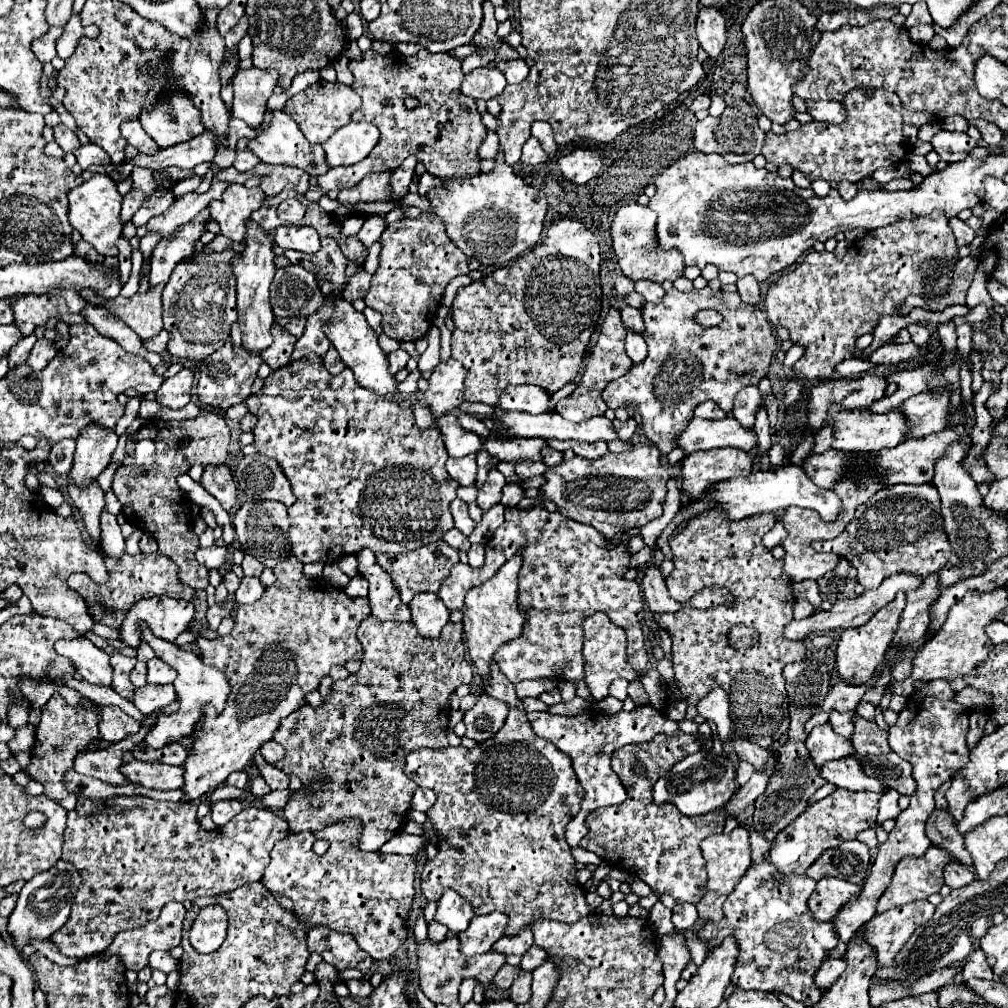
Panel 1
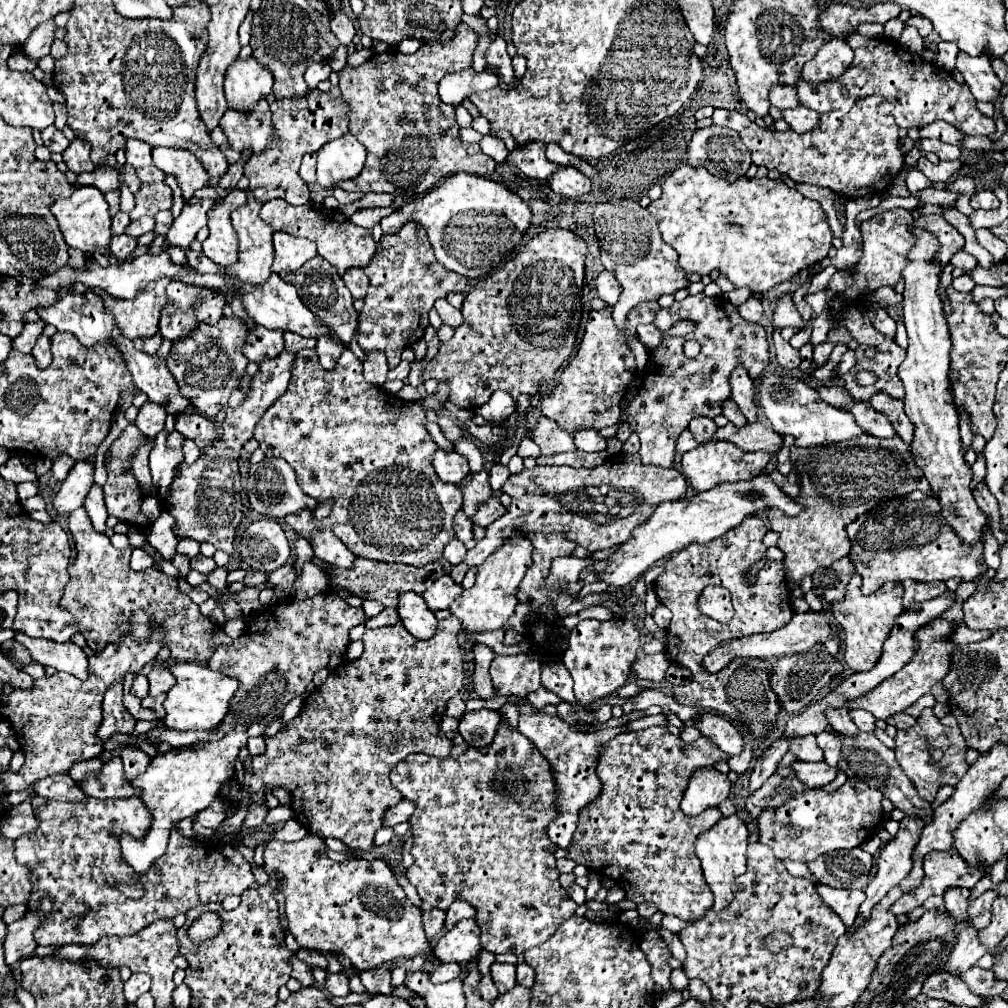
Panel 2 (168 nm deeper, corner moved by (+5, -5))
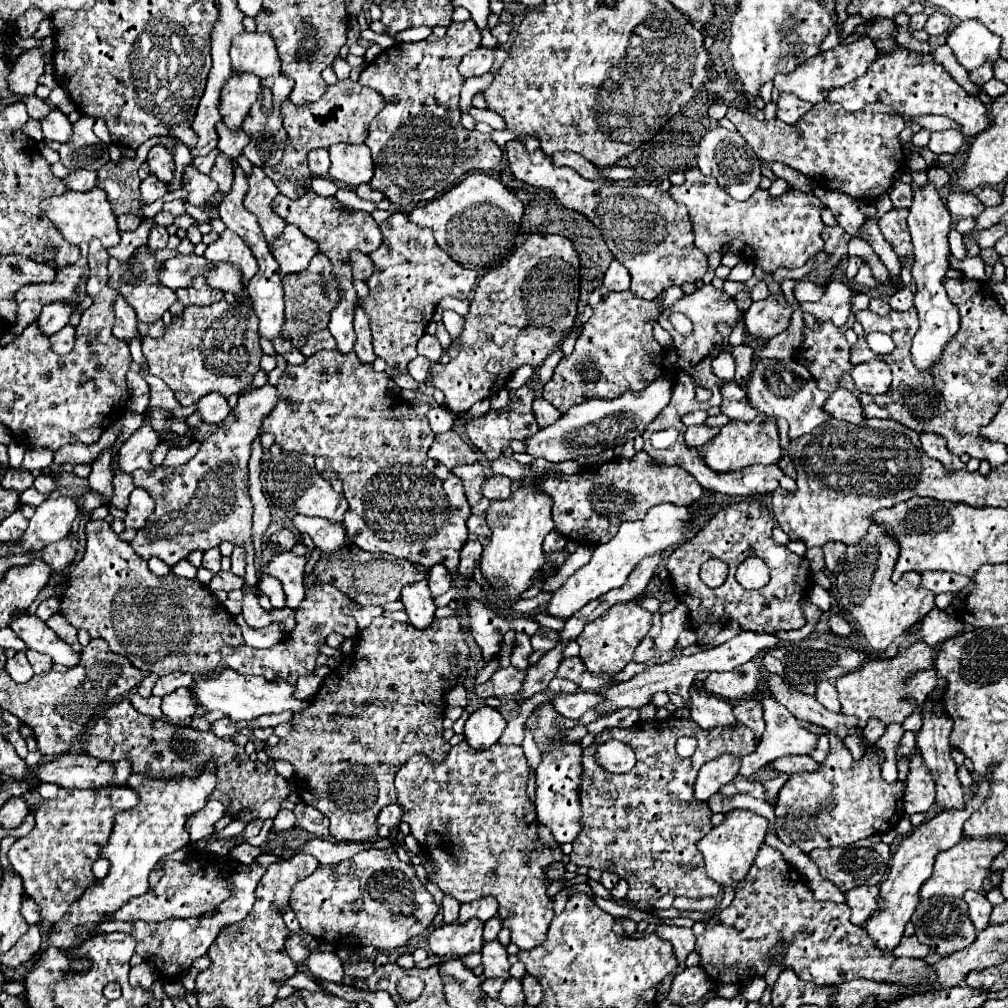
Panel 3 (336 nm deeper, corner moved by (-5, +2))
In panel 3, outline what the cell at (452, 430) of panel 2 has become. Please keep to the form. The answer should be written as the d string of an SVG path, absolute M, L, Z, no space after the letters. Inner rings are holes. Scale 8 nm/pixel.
M438 406L438 408L432 408L426 414L426 420L428 420L428 424L430 424L430 428L432 428L434 434L442 434L442 432L452 430L456 416L450 414L450 410L446 410L444 406Z

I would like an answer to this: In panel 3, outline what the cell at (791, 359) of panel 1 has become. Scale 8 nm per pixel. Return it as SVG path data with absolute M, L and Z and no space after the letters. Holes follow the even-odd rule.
M832 280L824 296L818 302L804 302L802 310L814 314L820 322L832 320L836 326L842 326L842 322L848 320L850 314L850 298L852 298L852 288L844 282Z

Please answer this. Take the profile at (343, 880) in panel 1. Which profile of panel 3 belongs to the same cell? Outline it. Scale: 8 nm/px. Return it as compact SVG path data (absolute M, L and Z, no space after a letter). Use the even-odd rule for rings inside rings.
M368 848L358 852L354 858L344 860L340 864L318 866L314 874L300 880L290 894L290 908L294 910L300 928L322 940L332 944L334 948L346 946L374 946L378 950L394 950L404 946L410 938L420 936L426 930L426 924L432 924L438 914L438 906L432 894L424 888L420 878L416 876L412 864L402 862L392 848L376 850Z

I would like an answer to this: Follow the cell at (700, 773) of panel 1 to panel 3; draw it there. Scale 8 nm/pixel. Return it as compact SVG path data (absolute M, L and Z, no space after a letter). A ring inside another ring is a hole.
M722 754L720 758L714 758L702 766L698 772L696 784L694 784L694 796L700 802L706 802L712 794L720 790L720 786L728 784L740 770L740 758Z

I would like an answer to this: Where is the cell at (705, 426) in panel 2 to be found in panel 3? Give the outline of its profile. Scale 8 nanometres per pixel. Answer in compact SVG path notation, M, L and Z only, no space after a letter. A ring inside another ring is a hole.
M690 426L684 434L684 440L686 440L686 446L688 448L700 448L704 444L708 444L714 436L716 436L716 428L708 428L708 426Z

